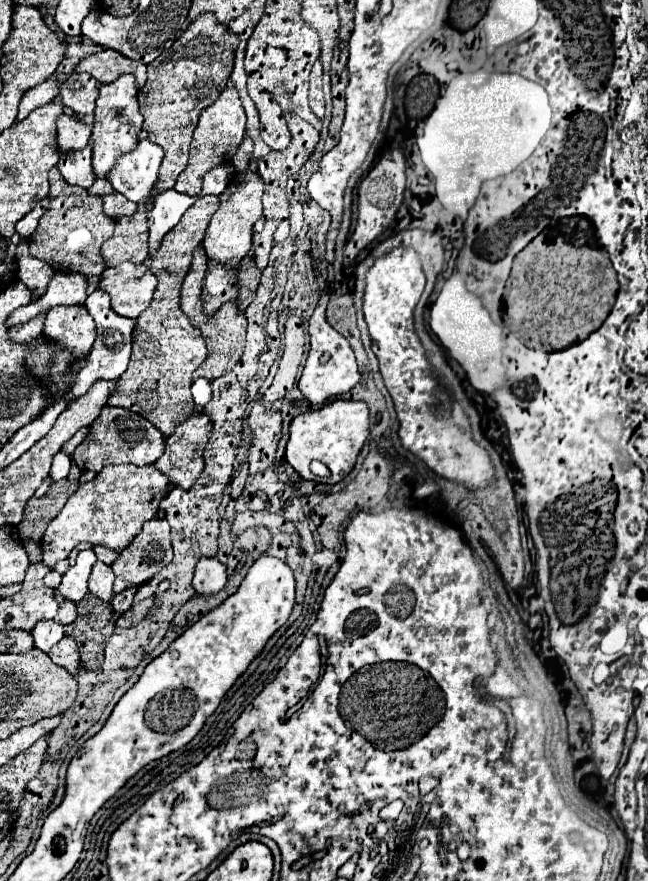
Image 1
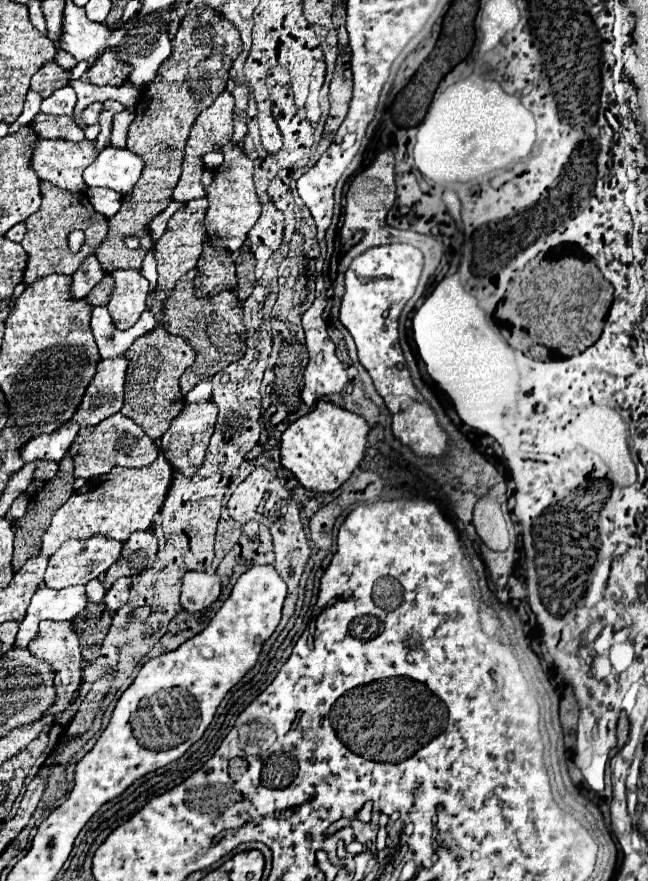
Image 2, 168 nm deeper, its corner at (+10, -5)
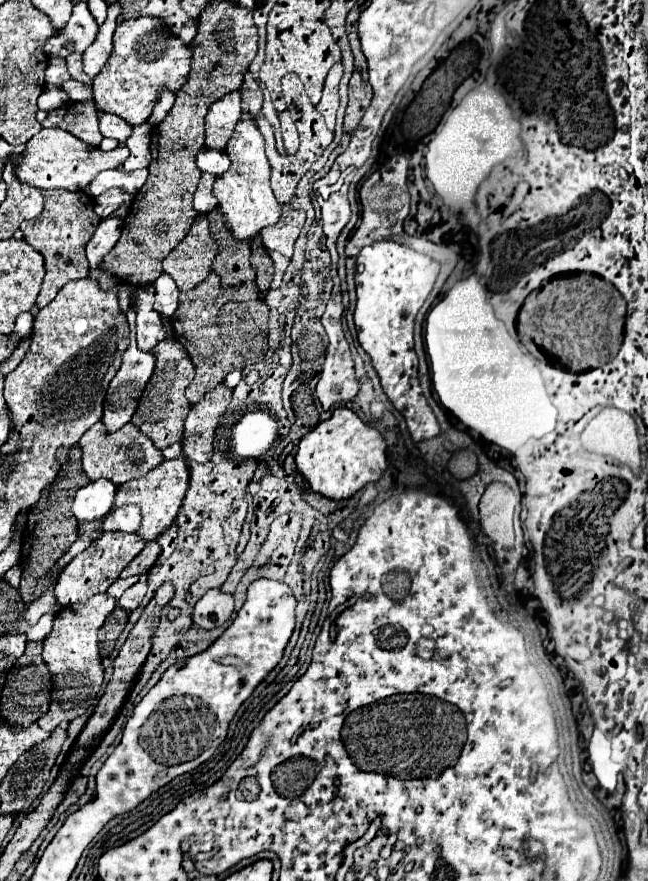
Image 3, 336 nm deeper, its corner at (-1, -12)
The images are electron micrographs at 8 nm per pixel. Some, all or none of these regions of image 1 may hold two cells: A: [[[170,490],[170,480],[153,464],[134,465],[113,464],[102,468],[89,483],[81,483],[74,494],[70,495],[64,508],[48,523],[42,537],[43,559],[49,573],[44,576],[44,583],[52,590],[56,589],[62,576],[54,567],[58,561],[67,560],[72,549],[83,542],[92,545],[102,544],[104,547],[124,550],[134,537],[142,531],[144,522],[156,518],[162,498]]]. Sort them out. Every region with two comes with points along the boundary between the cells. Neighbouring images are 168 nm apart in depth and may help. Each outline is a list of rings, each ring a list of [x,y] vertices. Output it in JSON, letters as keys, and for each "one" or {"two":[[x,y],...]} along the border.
{"A":"one"}

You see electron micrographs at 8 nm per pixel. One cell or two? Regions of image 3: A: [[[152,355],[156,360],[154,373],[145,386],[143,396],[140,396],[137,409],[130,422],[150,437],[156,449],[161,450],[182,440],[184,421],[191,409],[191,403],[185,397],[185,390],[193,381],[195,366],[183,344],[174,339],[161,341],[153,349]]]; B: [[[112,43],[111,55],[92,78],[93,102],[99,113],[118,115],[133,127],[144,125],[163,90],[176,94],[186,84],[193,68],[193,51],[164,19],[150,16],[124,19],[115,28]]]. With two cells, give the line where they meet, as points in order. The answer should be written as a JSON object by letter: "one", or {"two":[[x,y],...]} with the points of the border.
{"A":"one","B":"one"}

